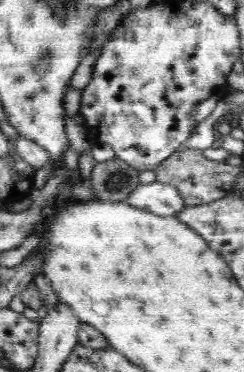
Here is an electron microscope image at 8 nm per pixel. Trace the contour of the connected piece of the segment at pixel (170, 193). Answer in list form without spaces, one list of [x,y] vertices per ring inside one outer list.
[[[159,180],[139,185],[125,199],[125,202],[163,217],[171,217],[186,207],[180,199],[179,191]]]

